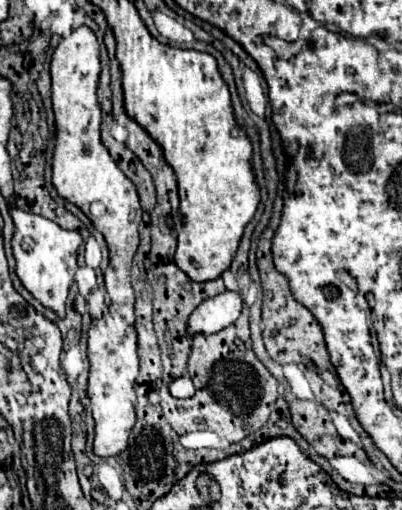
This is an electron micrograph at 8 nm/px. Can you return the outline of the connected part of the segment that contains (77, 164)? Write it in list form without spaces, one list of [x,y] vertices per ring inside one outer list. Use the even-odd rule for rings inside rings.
[[[81,26],[71,32],[71,36],[63,38],[59,46],[55,48],[53,60],[51,60],[51,80],[53,80],[53,112],[55,112],[55,124],[57,124],[57,144],[53,152],[53,186],[59,192],[61,198],[73,202],[75,206],[85,212],[85,216],[93,222],[93,226],[105,236],[109,246],[109,266],[105,270],[105,288],[107,288],[107,306],[109,312],[103,314],[101,320],[93,320],[89,328],[89,386],[87,394],[91,400],[91,410],[95,418],[95,454],[97,456],[115,456],[127,448],[129,432],[135,424],[135,380],[139,376],[139,354],[137,354],[137,332],[133,328],[135,324],[135,294],[131,288],[131,262],[135,256],[135,250],[139,246],[139,234],[137,228],[141,224],[141,206],[137,198],[135,184],[117,168],[115,160],[109,156],[107,148],[101,144],[101,108],[97,104],[97,80],[101,72],[99,62],[99,44],[95,34]],[[93,202],[101,202],[105,206],[103,216],[93,216],[89,212],[89,206]]]

